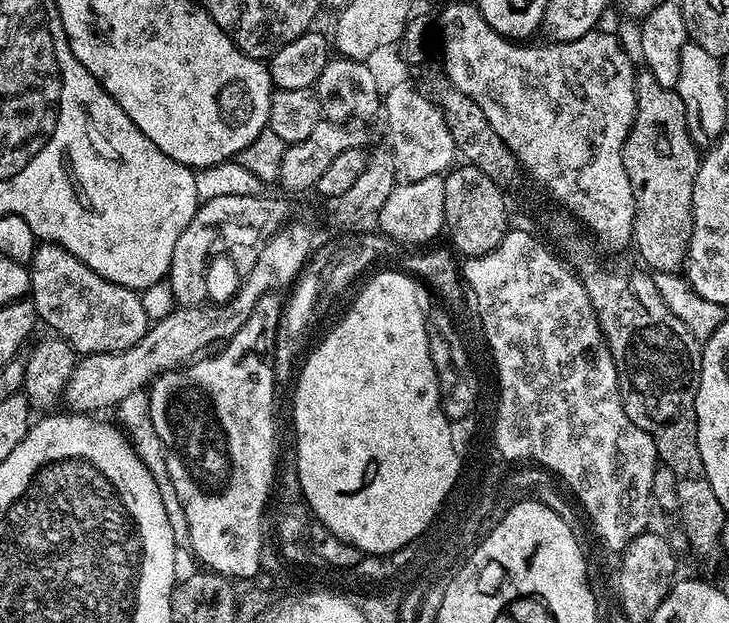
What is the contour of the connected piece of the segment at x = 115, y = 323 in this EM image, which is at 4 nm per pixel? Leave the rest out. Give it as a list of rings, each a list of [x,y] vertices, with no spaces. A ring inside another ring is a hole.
[[[41,243],[28,269],[37,317],[45,321],[51,331],[68,340],[79,355],[123,353],[147,333],[150,321],[139,293],[102,278],[65,248]]]

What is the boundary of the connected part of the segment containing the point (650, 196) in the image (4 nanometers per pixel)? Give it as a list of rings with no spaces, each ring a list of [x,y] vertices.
[[[646,70],[636,73],[636,113],[632,129],[624,143],[624,169],[630,178],[634,194],[634,226],[632,244],[636,252],[649,264],[653,273],[679,273],[684,266],[684,259],[690,246],[692,233],[692,195],[694,182],[700,169],[701,153],[690,138],[686,126],[684,103],[679,94],[666,86],[660,85],[658,78]]]

